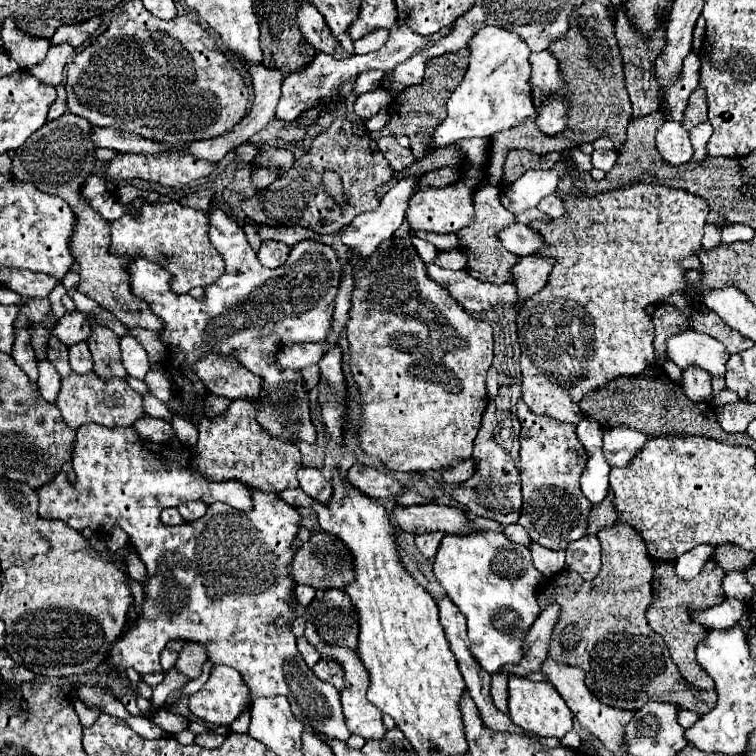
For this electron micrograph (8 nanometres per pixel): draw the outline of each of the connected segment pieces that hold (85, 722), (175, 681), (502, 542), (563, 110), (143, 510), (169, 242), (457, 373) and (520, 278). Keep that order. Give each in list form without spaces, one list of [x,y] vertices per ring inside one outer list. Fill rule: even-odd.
[[[79,698],[73,702],[73,706],[75,706],[77,714],[79,714],[79,720],[81,720],[81,726],[83,726],[83,728],[93,726],[93,722],[101,716],[101,710],[99,710],[99,708],[91,708],[91,706],[83,704]]]
[[[169,670],[167,674],[165,674],[165,678],[163,678],[163,682],[153,690],[153,698],[151,698],[151,708],[149,708],[149,712],[145,714],[145,716],[153,716],[153,712],[157,712],[163,704],[165,704],[165,698],[173,692],[173,690],[179,690],[181,686],[185,686],[189,682],[189,678],[187,676],[183,676],[183,674],[179,674],[177,670]]]
[[[477,530],[471,534],[445,534],[433,560],[433,572],[445,588],[451,602],[465,614],[471,652],[477,656],[475,660],[481,664],[481,668],[489,674],[495,674],[505,664],[517,664],[523,654],[521,646],[525,634],[533,626],[539,612],[537,588],[541,586],[543,574],[533,566],[531,552],[525,546],[511,542],[505,534],[493,530]]]
[[[543,50],[531,54],[529,62],[533,68],[533,76],[531,76],[533,100],[539,112],[537,126],[541,128],[543,134],[559,134],[565,130],[569,104],[559,96],[555,96],[563,88],[557,60],[551,52]]]
[[[85,424],[77,430],[77,442],[73,448],[73,470],[77,474],[75,483],[70,483],[67,474],[61,472],[51,484],[37,492],[41,518],[63,520],[87,539],[94,532],[107,536],[115,526],[119,526],[129,536],[129,542],[139,548],[139,558],[147,566],[143,612],[133,628],[125,630],[125,634],[113,644],[107,664],[116,672],[125,672],[129,666],[140,675],[163,672],[160,654],[169,640],[197,642],[205,646],[207,658],[213,666],[229,664],[235,668],[243,676],[253,698],[283,694],[289,700],[293,714],[305,722],[305,730],[347,740],[351,732],[347,730],[345,716],[341,712],[339,692],[331,684],[319,680],[305,664],[297,650],[296,636],[289,628],[295,620],[289,606],[289,595],[291,598],[295,589],[290,565],[295,556],[293,542],[301,528],[299,510],[283,502],[277,494],[263,494],[253,488],[249,490],[239,480],[209,482],[207,476],[199,474],[197,468],[189,464],[189,460],[191,454],[185,446],[173,450],[169,444],[165,446],[141,438],[133,428],[109,430],[99,424]],[[189,500],[203,500],[205,504],[211,504],[201,520],[185,522],[181,526],[167,526],[161,522],[163,508],[177,508]]]
[[[145,202],[137,218],[123,216],[109,222],[111,250],[119,254],[131,254],[135,258],[149,258],[173,274],[171,288],[179,294],[187,294],[191,288],[207,288],[223,272],[223,256],[209,240],[209,212],[181,206],[179,202],[151,204]]]
[[[409,236],[391,238],[385,244],[381,244],[381,250],[377,250],[367,260],[367,264],[357,272],[355,284],[357,284],[357,292],[353,292],[353,308],[351,308],[351,320],[347,324],[347,340],[349,340],[349,356],[351,356],[349,358],[351,374],[353,374],[353,380],[359,388],[359,396],[361,396],[361,422],[357,426],[357,438],[359,438],[363,452],[367,452],[371,458],[381,460],[385,468],[401,470],[401,472],[445,470],[449,466],[455,466],[459,460],[471,458],[473,440],[479,432],[481,416],[487,406],[485,374],[493,360],[493,328],[485,320],[479,320],[479,318],[471,316],[469,312],[465,312],[463,308],[459,308],[459,304],[449,296],[449,292],[445,292],[445,288],[441,288],[427,276],[427,272],[423,268],[423,260],[415,252]]]
[[[521,256],[517,264],[513,266],[513,284],[517,286],[517,304],[515,308],[521,308],[525,300],[535,296],[547,282],[547,276],[553,268],[555,260],[551,258],[537,258],[537,256]]]

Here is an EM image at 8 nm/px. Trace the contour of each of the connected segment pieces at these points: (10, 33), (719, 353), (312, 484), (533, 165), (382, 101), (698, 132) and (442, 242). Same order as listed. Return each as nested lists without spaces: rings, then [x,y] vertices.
[[[9,18],[3,24],[3,42],[7,48],[7,54],[21,66],[31,68],[33,64],[41,62],[49,50],[49,40],[45,38],[31,38],[25,36],[17,26],[15,20]]]
[[[681,332],[677,336],[671,336],[667,340],[667,354],[669,360],[673,360],[681,370],[689,368],[689,366],[699,366],[703,368],[711,378],[725,378],[727,372],[727,360],[729,360],[729,352],[725,350],[725,346],[721,342],[717,342],[711,336],[699,334],[699,332]]]
[[[301,468],[297,472],[297,478],[299,478],[299,486],[301,490],[311,496],[313,500],[319,500],[321,504],[329,504],[331,500],[331,494],[333,494],[333,488],[331,484],[325,480],[323,472],[321,470],[315,470],[315,468]]]
[[[511,150],[507,154],[507,162],[503,166],[503,178],[501,178],[499,188],[511,186],[527,170],[549,170],[559,160],[561,160],[561,152],[549,152],[549,154],[539,156],[539,154],[531,154],[527,150]]]
[[[377,88],[377,90],[367,92],[365,96],[359,96],[359,98],[355,100],[355,114],[357,114],[359,118],[367,120],[367,118],[375,116],[381,108],[385,108],[391,100],[393,100],[393,98],[391,98],[387,92],[383,92],[381,88]]]
[[[703,122],[699,126],[695,126],[691,132],[689,132],[689,138],[691,138],[691,144],[693,144],[693,156],[707,156],[705,152],[705,146],[707,146],[707,140],[711,138],[711,124],[709,122]]]
[[[413,232],[415,236],[429,240],[437,250],[447,250],[447,248],[455,248],[457,246],[457,236],[455,234],[435,234],[435,232]]]

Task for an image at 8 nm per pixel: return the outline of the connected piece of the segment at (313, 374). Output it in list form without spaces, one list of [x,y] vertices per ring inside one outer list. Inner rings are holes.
[[[313,364],[313,366],[309,366],[309,368],[303,368],[303,370],[301,370],[301,374],[305,376],[305,388],[307,388],[307,390],[311,390],[313,386],[317,386],[321,370],[319,370],[319,366],[317,366],[317,364]]]

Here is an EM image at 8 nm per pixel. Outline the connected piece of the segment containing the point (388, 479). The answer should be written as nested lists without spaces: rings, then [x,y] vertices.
[[[359,464],[351,466],[347,472],[347,480],[351,486],[361,490],[369,498],[393,500],[393,496],[405,492],[405,488],[399,486],[399,482],[391,474],[379,472],[379,470],[369,468],[369,466],[359,466]]]

